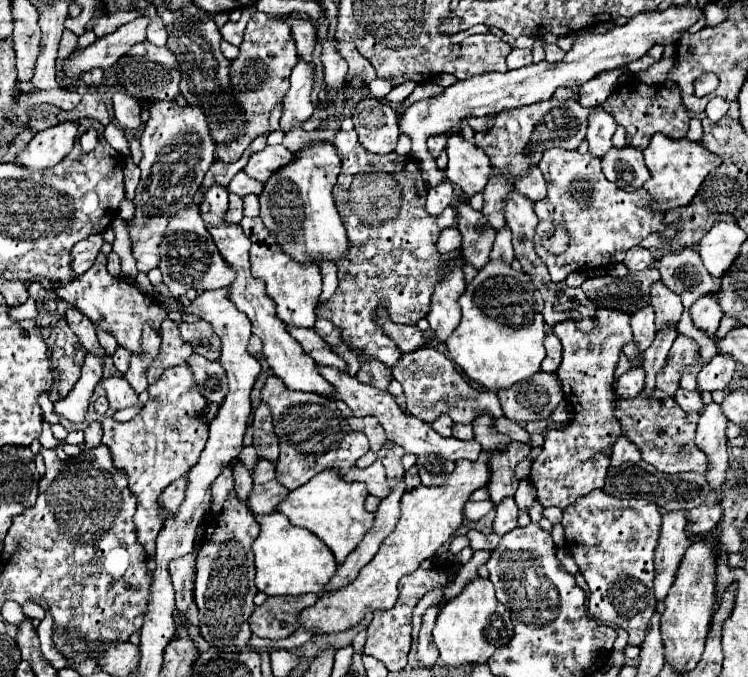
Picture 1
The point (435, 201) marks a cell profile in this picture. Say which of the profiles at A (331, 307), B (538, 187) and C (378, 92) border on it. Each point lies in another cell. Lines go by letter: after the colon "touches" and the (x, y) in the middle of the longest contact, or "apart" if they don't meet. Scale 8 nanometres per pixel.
A: touches (427, 212)
B: apart
C: apart

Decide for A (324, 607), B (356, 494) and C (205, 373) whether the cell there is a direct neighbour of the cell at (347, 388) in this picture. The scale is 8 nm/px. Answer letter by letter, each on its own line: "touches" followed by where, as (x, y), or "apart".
A: touches (468, 459)
B: apart
C: apart

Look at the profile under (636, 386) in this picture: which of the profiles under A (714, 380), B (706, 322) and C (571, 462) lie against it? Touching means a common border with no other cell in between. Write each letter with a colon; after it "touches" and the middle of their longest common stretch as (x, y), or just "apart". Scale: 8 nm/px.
A: apart
B: apart
C: touches (613, 387)

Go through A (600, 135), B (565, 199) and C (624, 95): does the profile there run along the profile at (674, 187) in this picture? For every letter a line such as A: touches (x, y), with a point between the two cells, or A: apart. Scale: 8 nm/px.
A: apart
B: touches (652, 202)
C: touches (665, 135)

